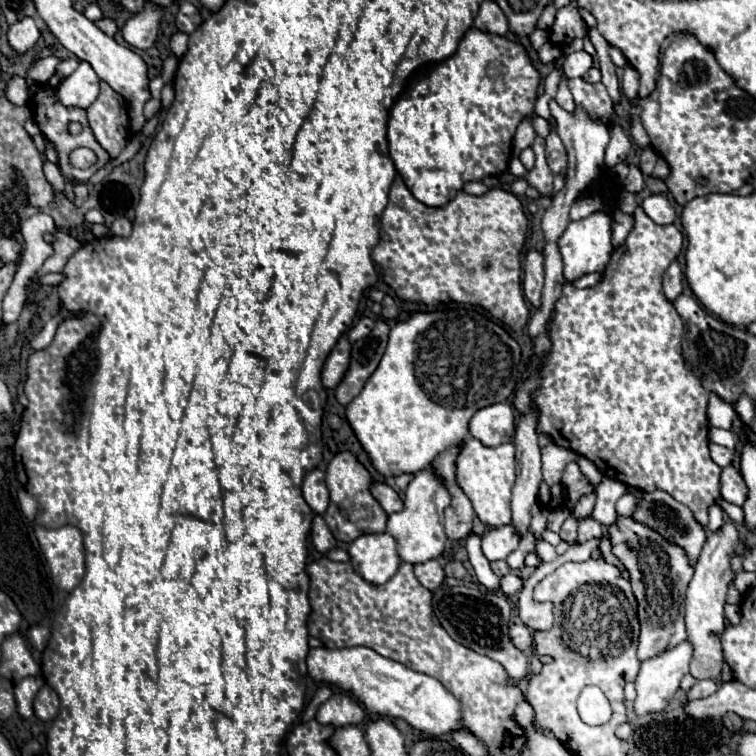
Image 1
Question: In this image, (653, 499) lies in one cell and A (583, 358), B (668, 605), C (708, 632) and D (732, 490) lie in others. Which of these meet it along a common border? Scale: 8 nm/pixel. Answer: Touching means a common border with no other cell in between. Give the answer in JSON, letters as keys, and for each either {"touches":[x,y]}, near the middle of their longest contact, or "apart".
{"A":{"touches":[681,503]},"B":{"touches":[665,538]},"C":{"touches":[701,549]},"D":"apart"}

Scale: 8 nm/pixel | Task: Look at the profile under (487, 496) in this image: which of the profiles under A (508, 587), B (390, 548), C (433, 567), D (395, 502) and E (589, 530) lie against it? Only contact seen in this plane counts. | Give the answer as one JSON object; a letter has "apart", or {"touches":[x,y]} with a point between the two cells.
{"A":"apart","B":"apart","C":"apart","D":"apart","E":"apart"}

